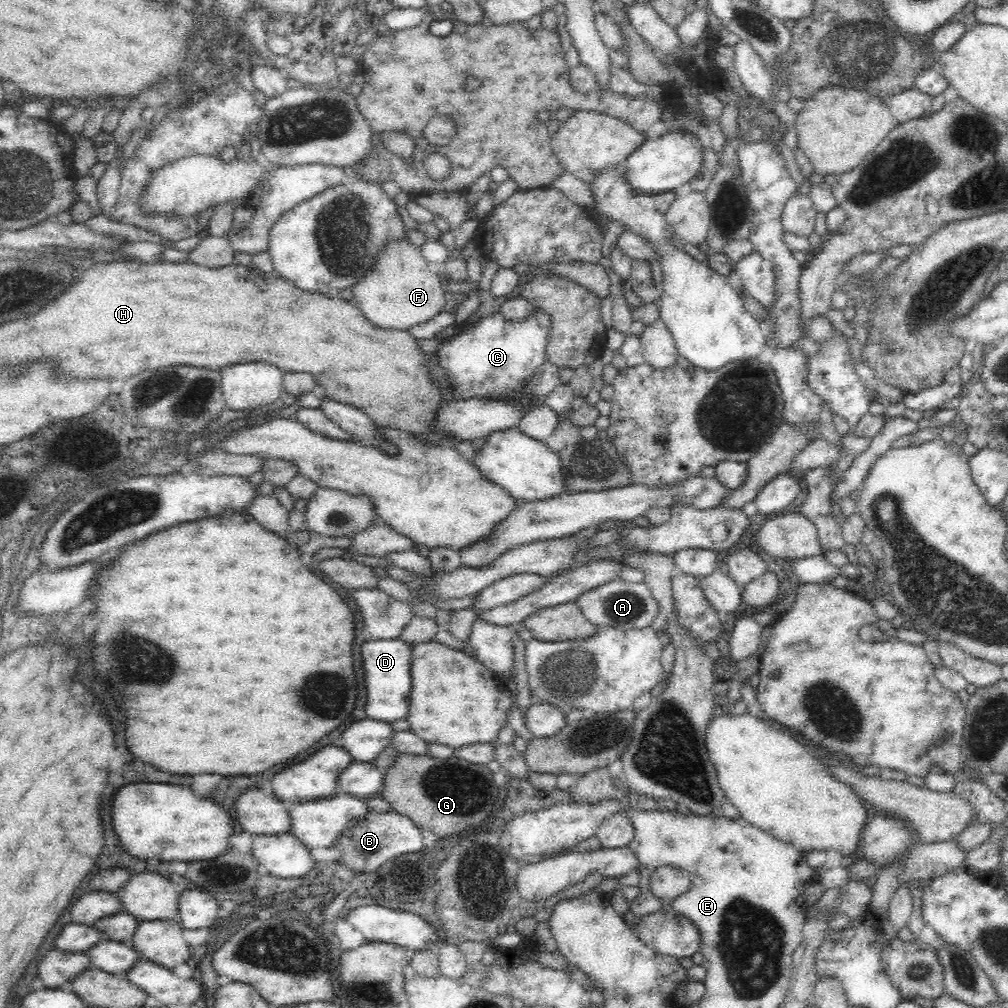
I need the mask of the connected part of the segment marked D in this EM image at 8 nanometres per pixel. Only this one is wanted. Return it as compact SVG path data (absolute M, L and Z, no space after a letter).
M374 639L362 644L362 668L366 685L366 717L391 723L407 716L411 692L411 649L400 639Z

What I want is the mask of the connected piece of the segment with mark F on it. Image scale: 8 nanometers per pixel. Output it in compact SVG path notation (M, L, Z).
M402 238L389 241L376 252L369 272L351 286L352 302L362 315L378 328L408 330L414 324L422 324L442 311L446 300L435 265L429 263L420 248Z

